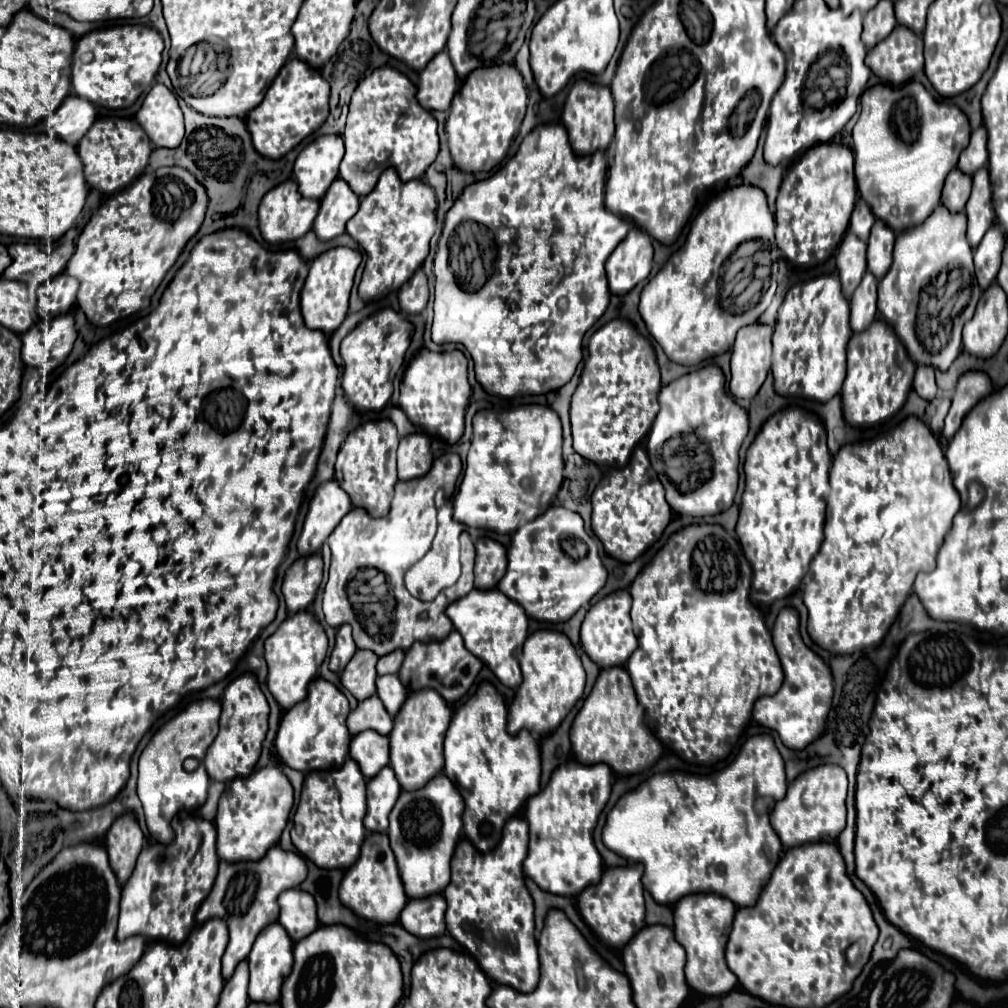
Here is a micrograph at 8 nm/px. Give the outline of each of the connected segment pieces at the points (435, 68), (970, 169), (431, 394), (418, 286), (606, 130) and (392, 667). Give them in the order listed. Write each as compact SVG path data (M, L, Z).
M443 49L429 61L429 65L419 75L417 101L425 109L447 111L455 91L457 91L457 75L447 51Z
M981 125L979 129L973 131L971 135L971 143L963 149L961 157L959 157L959 169L967 175L973 175L977 169L985 167L987 165L987 131L985 127Z
M421 349L409 363L399 395L399 407L405 411L409 421L423 427L431 435L439 435L449 443L457 443L463 435L463 417L469 405L471 385L467 381L467 359L461 351L433 353Z
M417 269L415 275L399 289L399 305L403 313L421 313L429 301L427 275Z
M575 81L565 107L563 107L563 125L569 133L571 147L575 149L577 155L587 155L595 151L605 151L607 145L611 143L615 135L615 123L611 123L611 107L613 107L613 97L611 89L603 85L593 85L587 81Z
M397 649L397 651L393 651L393 653L389 653L389 655L383 655L383 657L379 659L379 663L377 663L377 673L379 673L379 675L397 673L399 667L401 667L401 663L403 663L403 651Z

